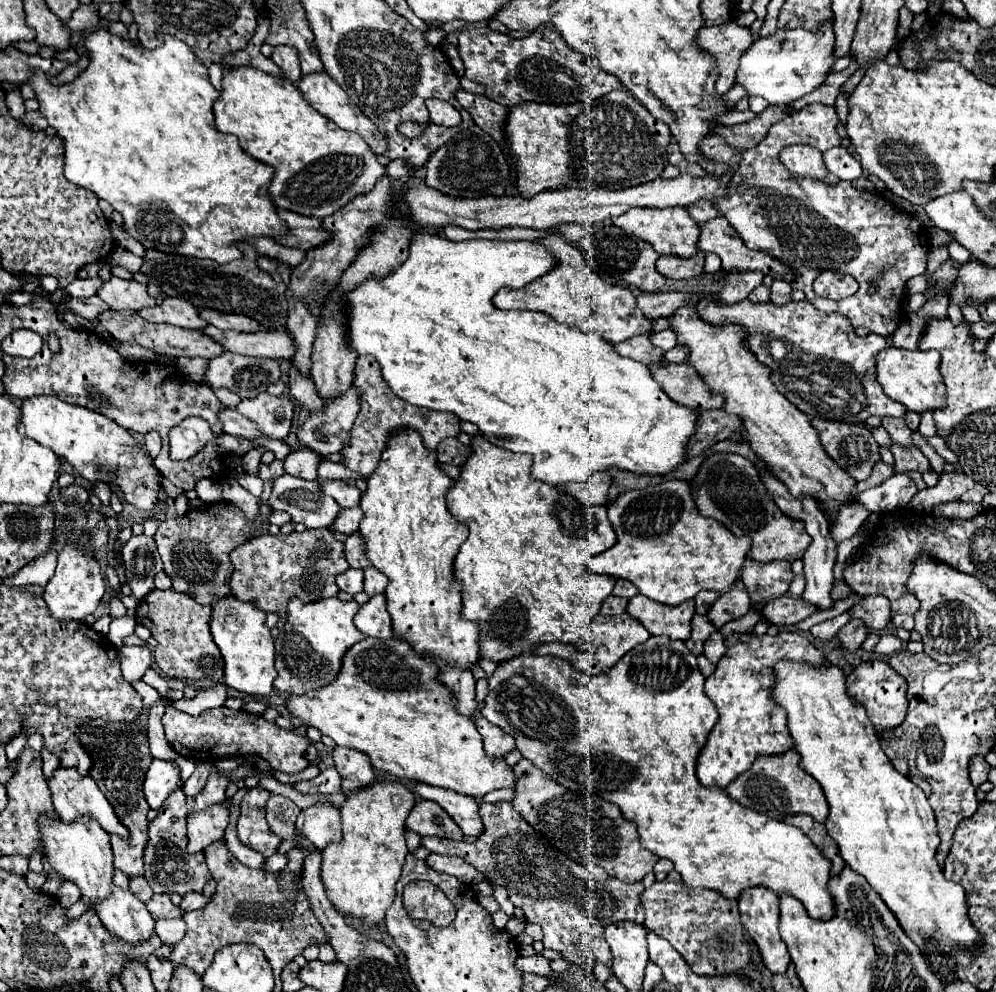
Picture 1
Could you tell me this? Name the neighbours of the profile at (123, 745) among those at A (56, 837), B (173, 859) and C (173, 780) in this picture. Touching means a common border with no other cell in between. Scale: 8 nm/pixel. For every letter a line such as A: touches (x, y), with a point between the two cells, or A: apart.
A: touches (112, 851)
B: touches (144, 848)
C: touches (142, 785)

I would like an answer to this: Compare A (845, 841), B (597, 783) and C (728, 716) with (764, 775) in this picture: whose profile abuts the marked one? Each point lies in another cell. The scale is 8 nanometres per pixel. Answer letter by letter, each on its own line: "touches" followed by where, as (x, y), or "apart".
A: touches (816, 781)
B: touches (751, 808)
C: touches (755, 759)

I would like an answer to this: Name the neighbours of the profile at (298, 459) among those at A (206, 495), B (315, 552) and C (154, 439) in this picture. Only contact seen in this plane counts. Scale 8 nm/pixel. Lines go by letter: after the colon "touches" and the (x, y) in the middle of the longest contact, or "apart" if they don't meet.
A: apart
B: apart
C: apart

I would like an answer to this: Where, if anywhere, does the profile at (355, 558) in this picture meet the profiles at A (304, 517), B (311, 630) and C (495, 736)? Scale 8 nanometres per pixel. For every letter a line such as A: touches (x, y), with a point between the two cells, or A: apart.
A: apart
B: apart
C: apart

